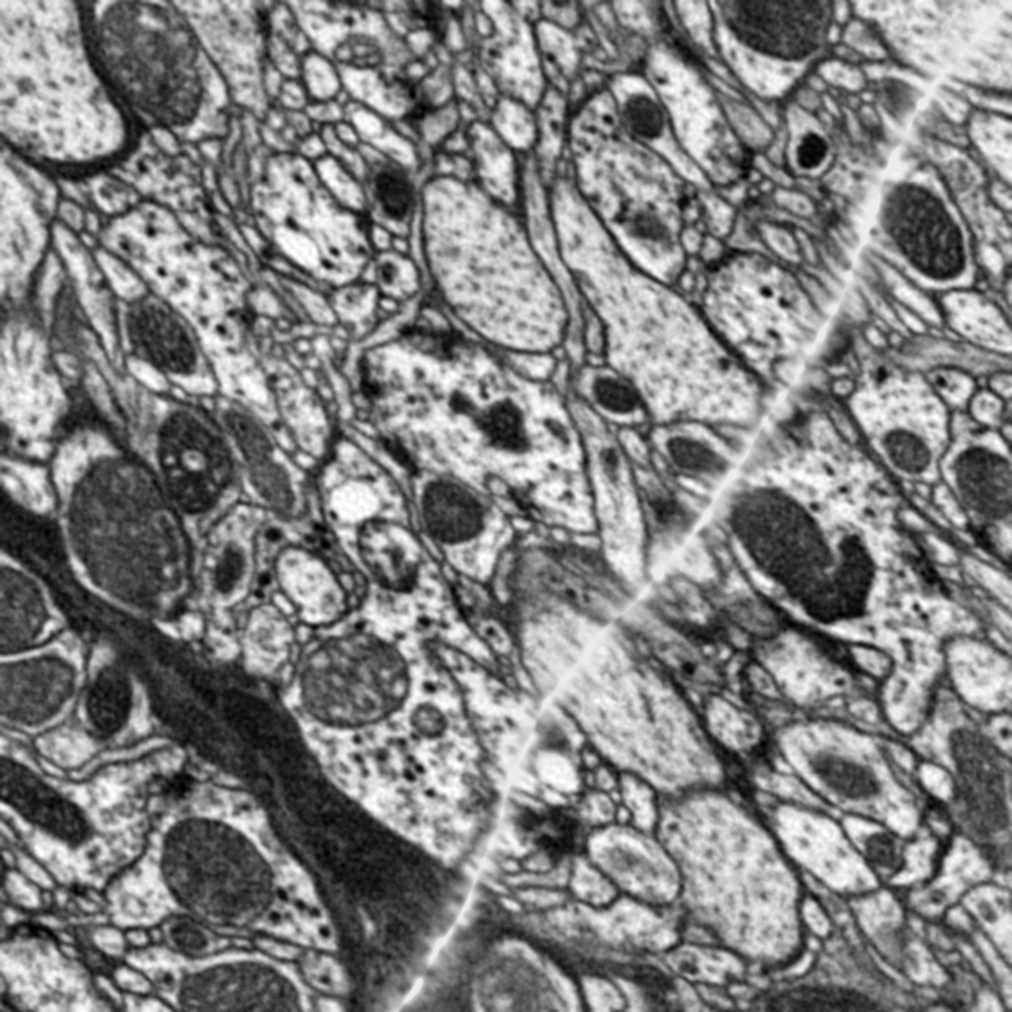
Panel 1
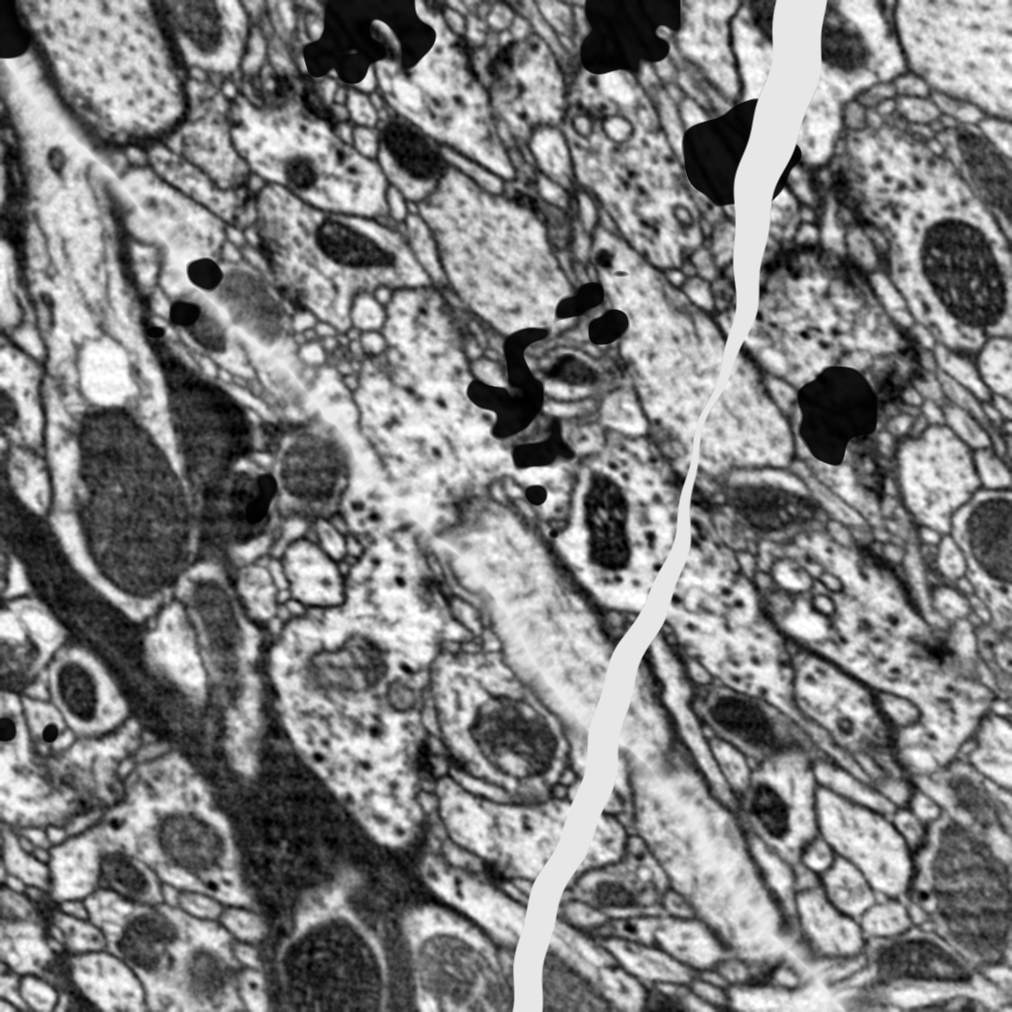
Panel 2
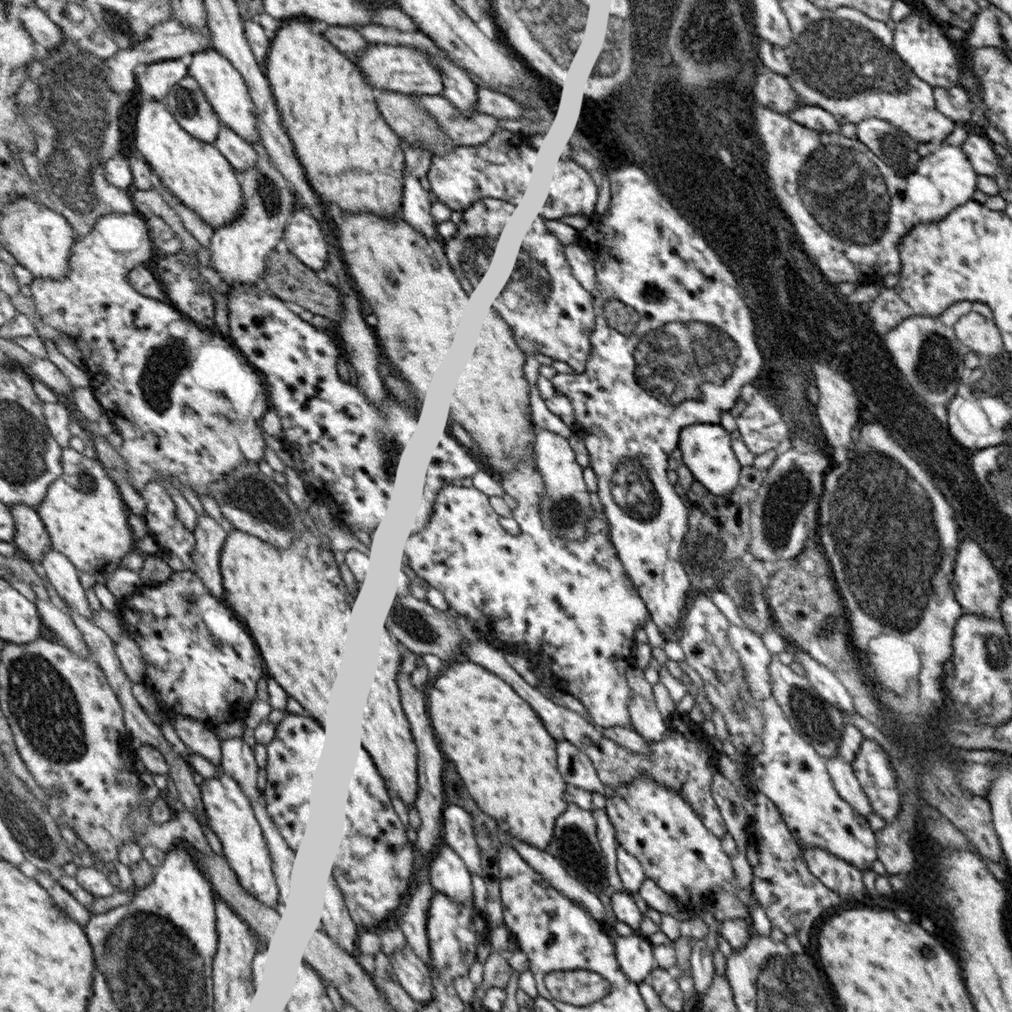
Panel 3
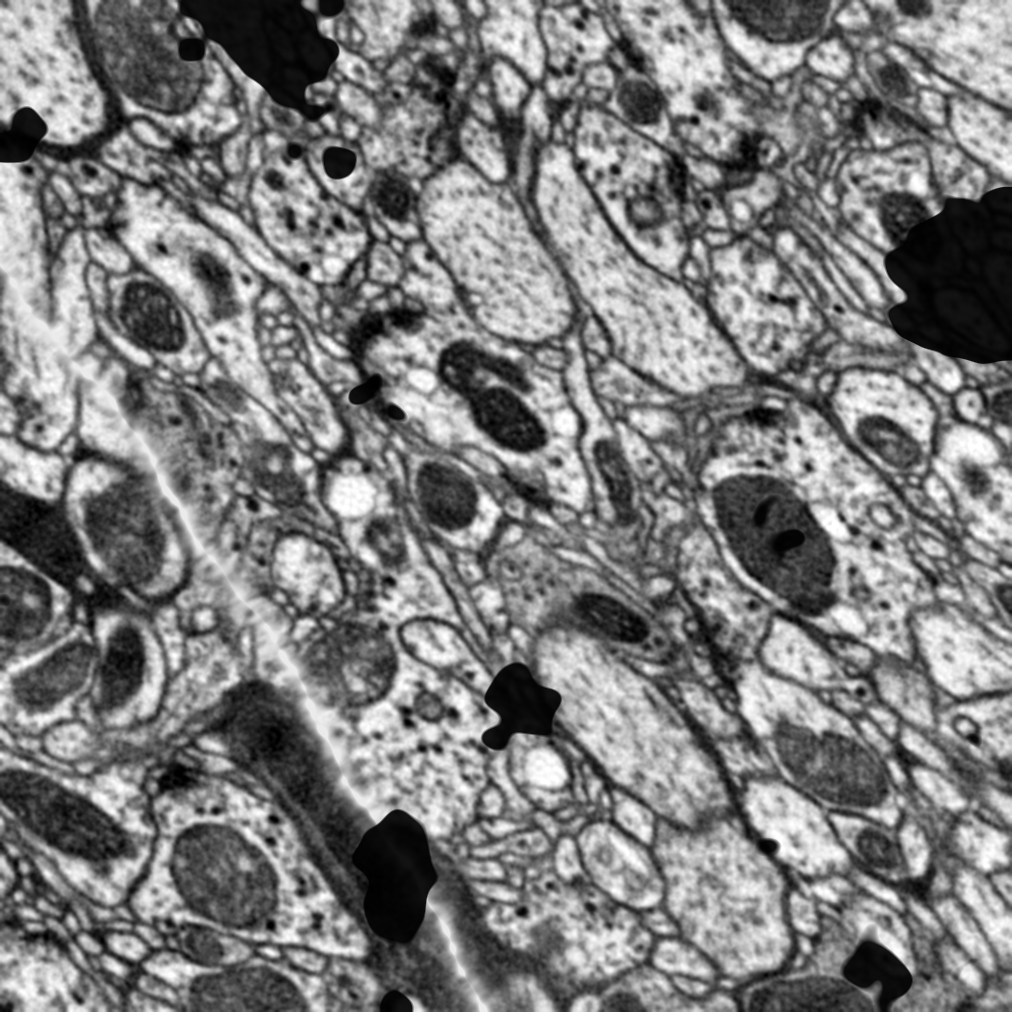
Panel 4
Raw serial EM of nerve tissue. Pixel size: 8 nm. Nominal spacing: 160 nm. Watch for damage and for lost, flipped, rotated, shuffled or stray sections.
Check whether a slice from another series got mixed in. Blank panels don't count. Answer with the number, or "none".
none

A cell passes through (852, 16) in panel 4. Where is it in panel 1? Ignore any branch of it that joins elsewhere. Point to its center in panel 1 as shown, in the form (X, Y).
(857, 35)

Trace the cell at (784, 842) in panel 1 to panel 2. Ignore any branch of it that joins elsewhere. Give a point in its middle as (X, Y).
(826, 928)

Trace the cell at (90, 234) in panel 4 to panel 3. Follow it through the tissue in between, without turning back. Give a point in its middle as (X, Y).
(849, 787)

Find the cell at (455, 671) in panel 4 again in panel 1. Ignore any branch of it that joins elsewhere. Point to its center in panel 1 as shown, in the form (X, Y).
(517, 729)

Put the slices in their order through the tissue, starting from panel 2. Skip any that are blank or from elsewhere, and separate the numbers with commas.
2, 3, 1, 4

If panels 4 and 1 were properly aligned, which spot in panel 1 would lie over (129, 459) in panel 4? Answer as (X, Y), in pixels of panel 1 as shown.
(120, 458)

